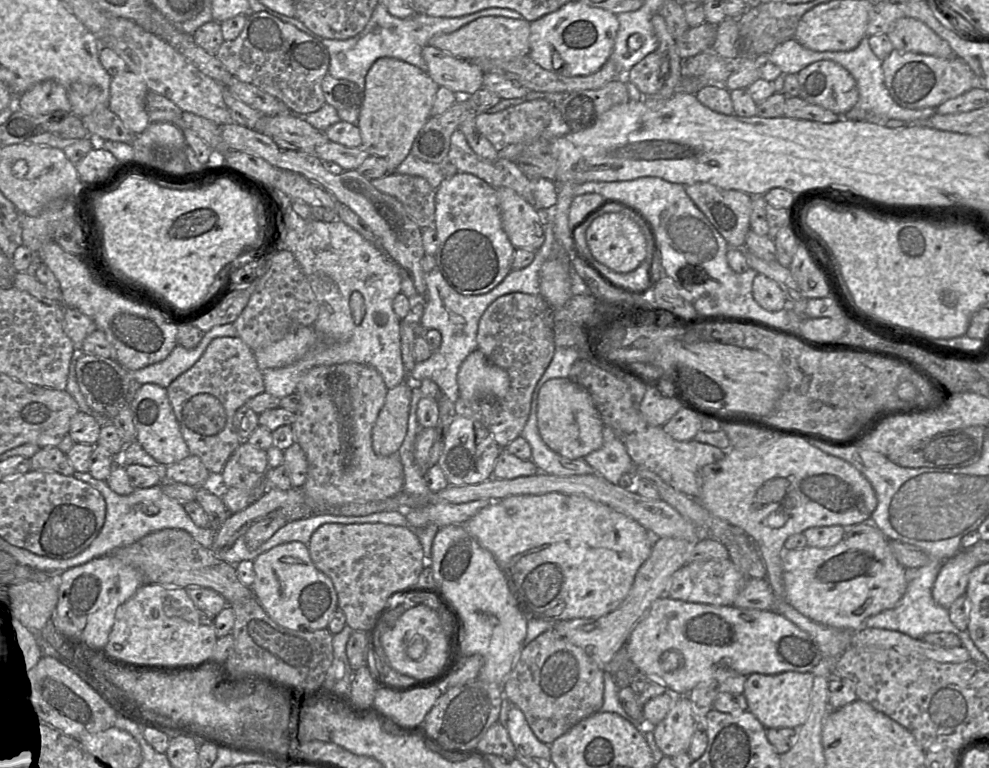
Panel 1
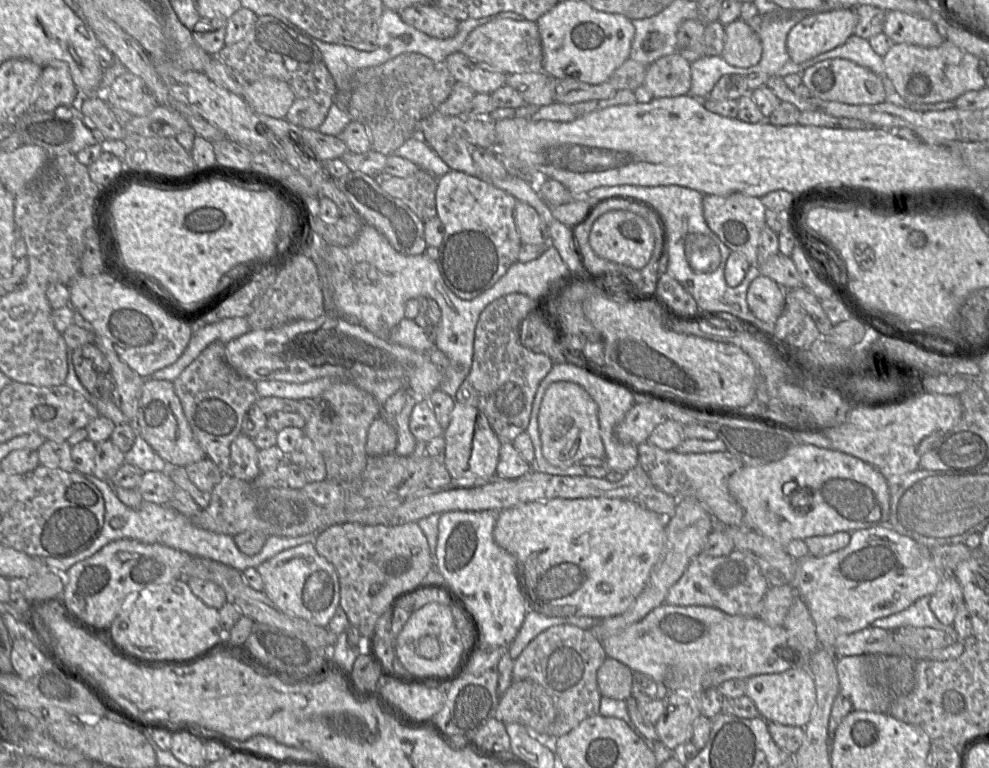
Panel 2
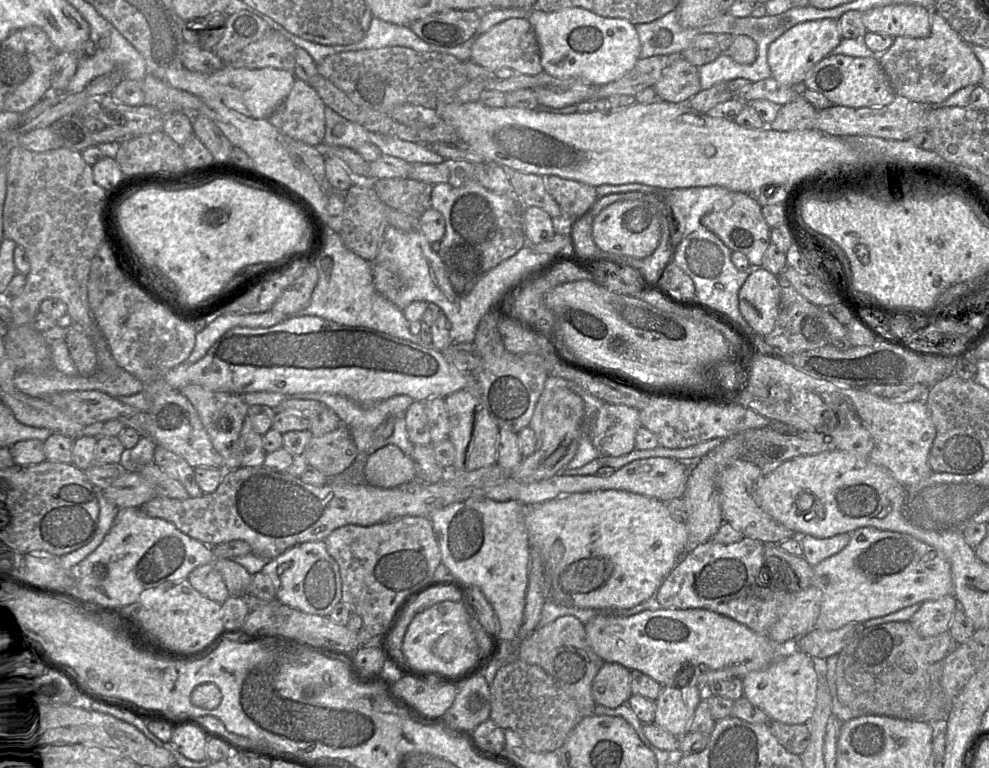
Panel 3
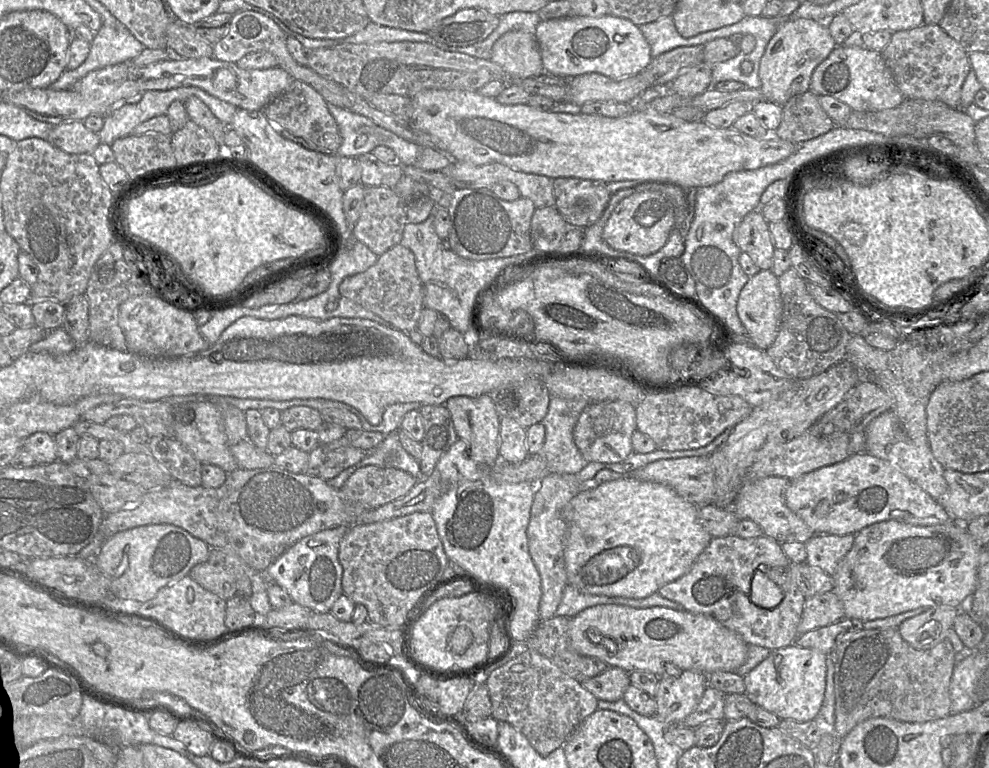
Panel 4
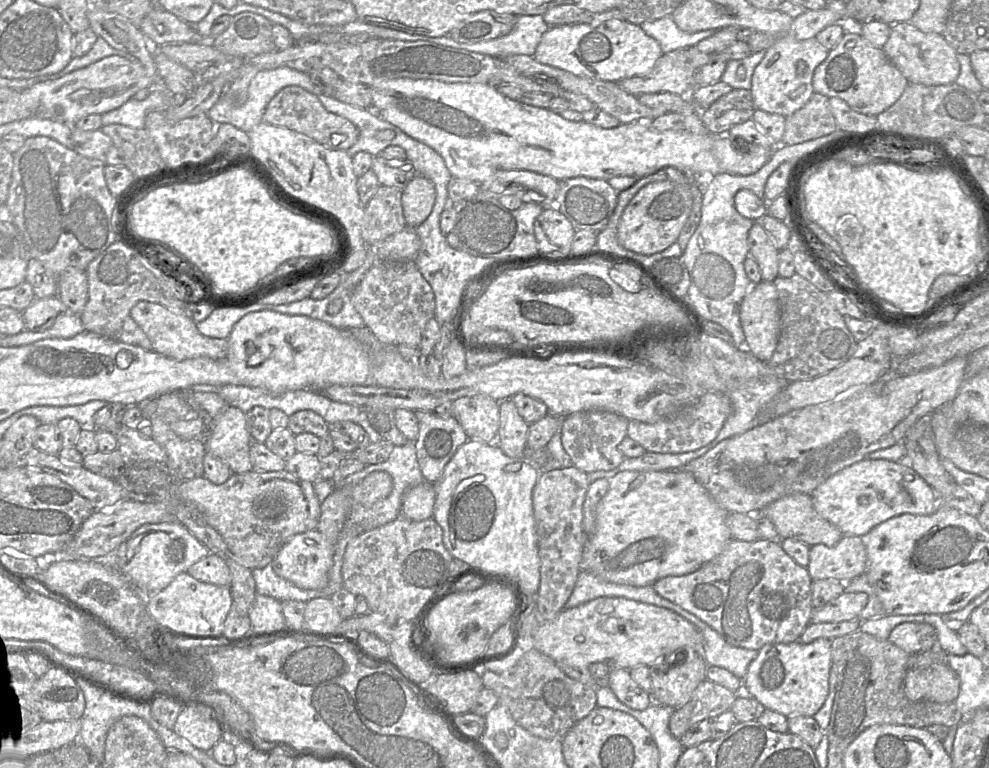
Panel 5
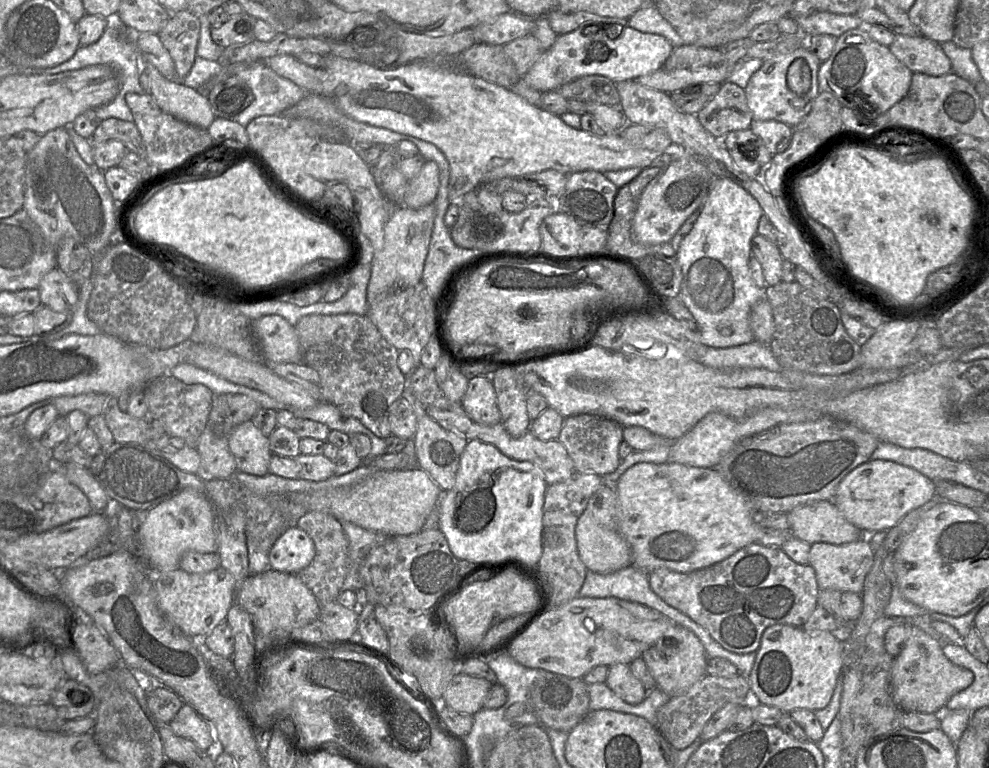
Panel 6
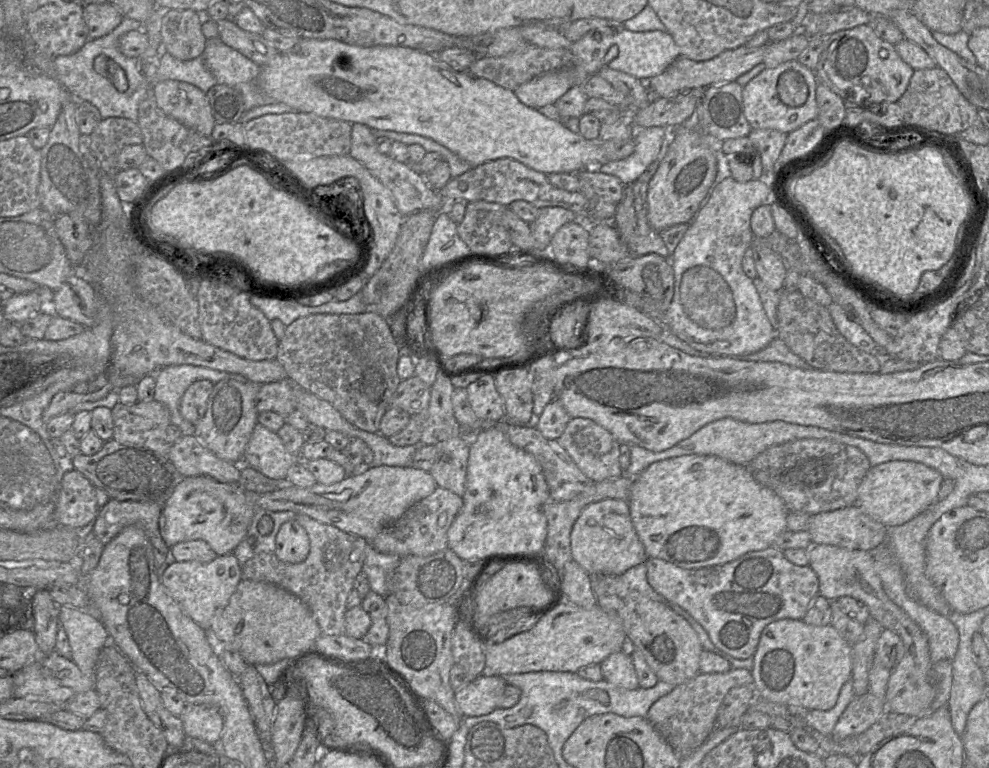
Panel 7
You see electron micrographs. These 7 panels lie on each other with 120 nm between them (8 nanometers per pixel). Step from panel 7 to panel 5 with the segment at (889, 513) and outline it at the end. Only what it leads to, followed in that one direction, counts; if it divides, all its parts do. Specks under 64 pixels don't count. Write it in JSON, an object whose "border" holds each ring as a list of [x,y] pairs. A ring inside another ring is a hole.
{"border":[[[863,459],[854,463],[819,485],[811,498],[816,512],[836,526],[844,535],[862,537],[884,521],[902,514],[931,515],[938,509],[938,495],[905,461]]]}

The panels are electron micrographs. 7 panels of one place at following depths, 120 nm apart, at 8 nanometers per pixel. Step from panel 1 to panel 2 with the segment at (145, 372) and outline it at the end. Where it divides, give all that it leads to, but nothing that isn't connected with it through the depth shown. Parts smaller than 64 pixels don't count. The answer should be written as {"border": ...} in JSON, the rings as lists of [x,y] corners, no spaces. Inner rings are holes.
{"border":[[[245,317],[225,318],[205,325],[193,333],[186,349],[173,364],[155,371],[149,378],[173,382],[210,343],[220,341],[227,344],[250,330],[251,328]]]}

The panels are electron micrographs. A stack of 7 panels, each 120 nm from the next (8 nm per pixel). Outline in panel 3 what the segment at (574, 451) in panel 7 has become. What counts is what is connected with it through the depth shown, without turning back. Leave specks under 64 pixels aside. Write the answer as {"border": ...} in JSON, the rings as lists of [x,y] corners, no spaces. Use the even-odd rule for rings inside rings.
{"border":[[[604,403],[596,416],[592,444],[602,456],[626,455],[635,449],[639,427],[639,410],[626,405]]]}

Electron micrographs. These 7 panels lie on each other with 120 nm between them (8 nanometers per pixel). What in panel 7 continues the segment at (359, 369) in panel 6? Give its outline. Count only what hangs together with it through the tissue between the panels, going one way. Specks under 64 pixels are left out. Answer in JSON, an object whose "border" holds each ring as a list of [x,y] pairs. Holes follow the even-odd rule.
{"border":[[[374,312],[313,314],[298,318],[285,328],[276,355],[288,379],[329,402],[353,426],[370,433],[379,431],[381,419],[389,407],[389,399],[401,382],[397,374],[399,357],[400,348],[388,319]]]}

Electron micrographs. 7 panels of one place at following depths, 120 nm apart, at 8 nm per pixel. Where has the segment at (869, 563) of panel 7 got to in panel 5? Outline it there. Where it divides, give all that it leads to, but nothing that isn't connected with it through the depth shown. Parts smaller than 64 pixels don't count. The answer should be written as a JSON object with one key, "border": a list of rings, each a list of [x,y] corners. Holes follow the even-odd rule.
{"border":[[[844,535],[834,546],[810,546],[807,570],[813,580],[835,579],[847,583],[864,574],[867,552],[862,537]],[[939,647],[911,657],[904,681],[904,693],[909,700],[952,703],[959,692],[959,676],[946,664],[946,653]]]}

